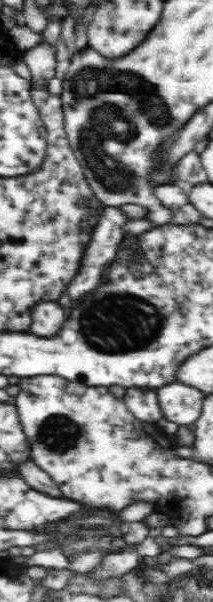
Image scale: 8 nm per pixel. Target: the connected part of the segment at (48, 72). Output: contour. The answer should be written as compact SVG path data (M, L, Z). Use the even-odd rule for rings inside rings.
M47 43L22 52L24 62L31 73L34 88L47 89L47 81L55 78L57 67L56 49Z

